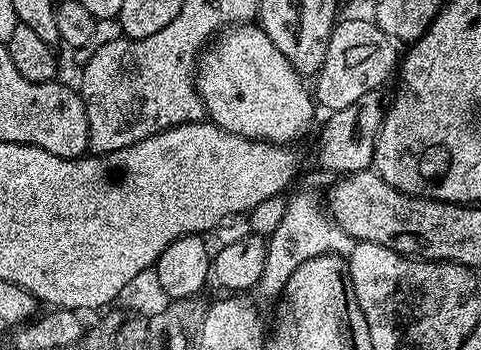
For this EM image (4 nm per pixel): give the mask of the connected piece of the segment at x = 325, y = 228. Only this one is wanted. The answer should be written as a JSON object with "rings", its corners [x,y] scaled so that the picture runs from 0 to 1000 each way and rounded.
{"rings":[[[620,551],[597,580],[570,669],[559,669],[549,774],[536,800],[532,837],[545,849],[584,851],[599,797],[607,797],[607,783],[615,777],[615,763],[624,763],[640,740],[657,740],[657,729],[707,729],[726,740],[738,697],[736,677],[686,623],[672,566],[667,574],[653,551]]]}

